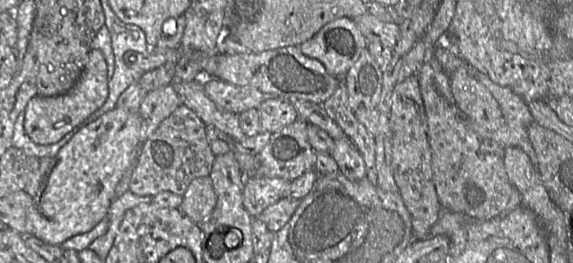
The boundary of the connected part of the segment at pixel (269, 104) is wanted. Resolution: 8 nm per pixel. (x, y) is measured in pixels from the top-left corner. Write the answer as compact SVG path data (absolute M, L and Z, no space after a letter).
M268 98L258 107L260 132L273 134L299 119L295 108L287 100Z

